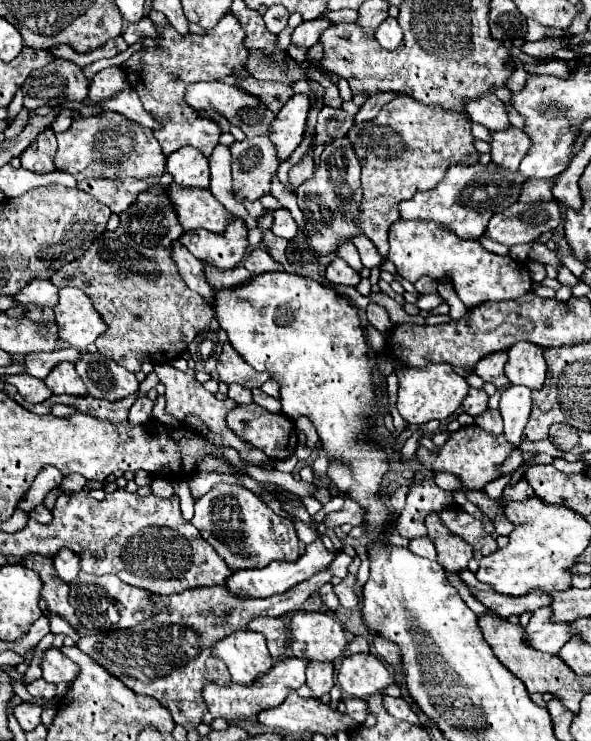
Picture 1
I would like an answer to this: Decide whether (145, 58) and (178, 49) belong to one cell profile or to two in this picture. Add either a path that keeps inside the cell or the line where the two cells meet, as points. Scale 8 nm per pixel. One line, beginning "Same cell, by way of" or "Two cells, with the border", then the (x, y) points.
Same cell, by way of (167, 63)

